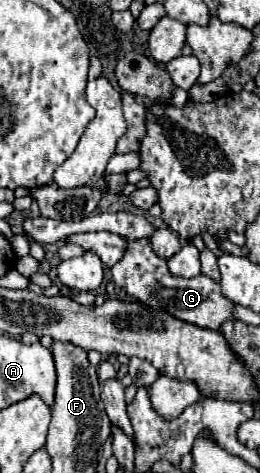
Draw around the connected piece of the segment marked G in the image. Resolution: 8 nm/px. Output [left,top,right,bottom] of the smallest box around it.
[111,238,233,330]

